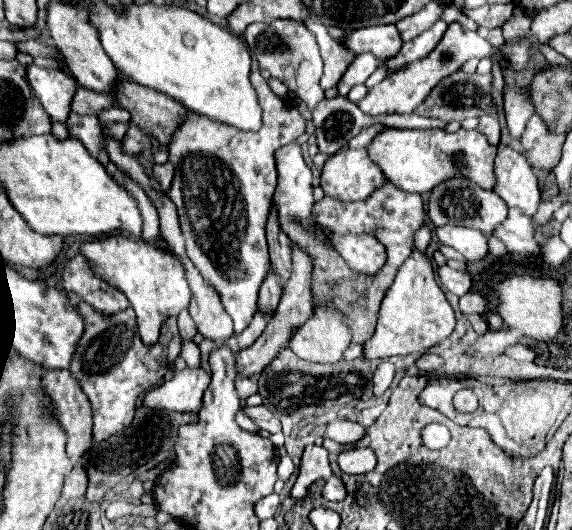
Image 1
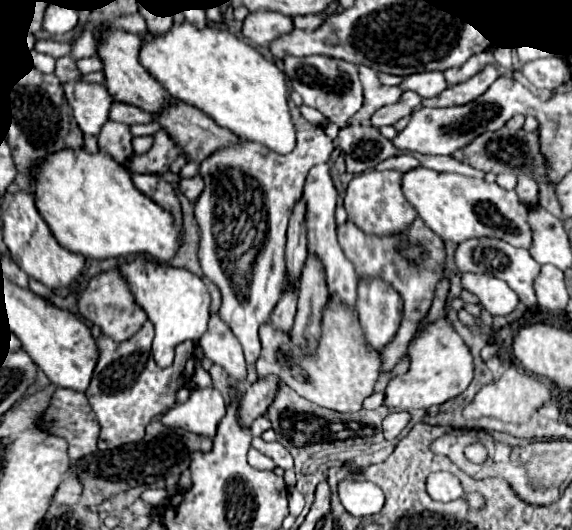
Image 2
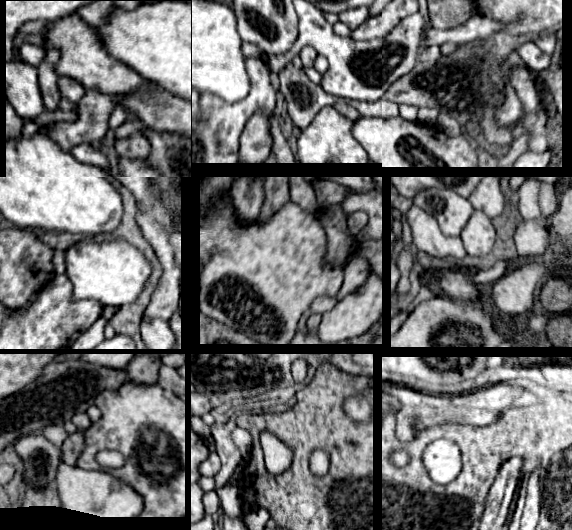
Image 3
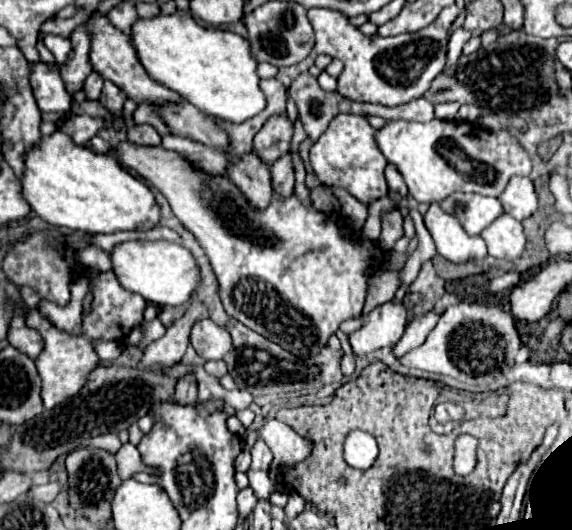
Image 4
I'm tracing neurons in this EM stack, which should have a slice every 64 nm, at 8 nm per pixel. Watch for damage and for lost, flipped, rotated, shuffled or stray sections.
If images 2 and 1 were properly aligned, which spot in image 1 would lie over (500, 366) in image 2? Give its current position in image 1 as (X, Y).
(477, 318)

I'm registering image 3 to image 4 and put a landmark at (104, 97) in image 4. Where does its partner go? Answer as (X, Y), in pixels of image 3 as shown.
(86, 102)

